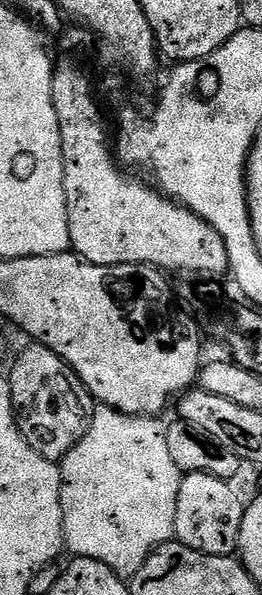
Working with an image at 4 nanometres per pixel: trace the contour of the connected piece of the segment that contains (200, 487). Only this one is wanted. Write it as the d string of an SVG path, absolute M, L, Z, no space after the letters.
M202 473L185 474L181 478L180 488L178 489L178 509L174 517L175 542L186 545L198 553L232 555L240 545L240 530L242 529L242 517L246 506L245 500L240 500L239 493L232 486L233 484L227 479L210 477Z

